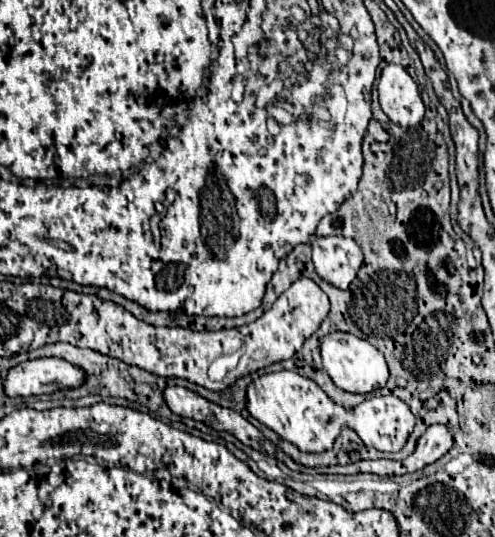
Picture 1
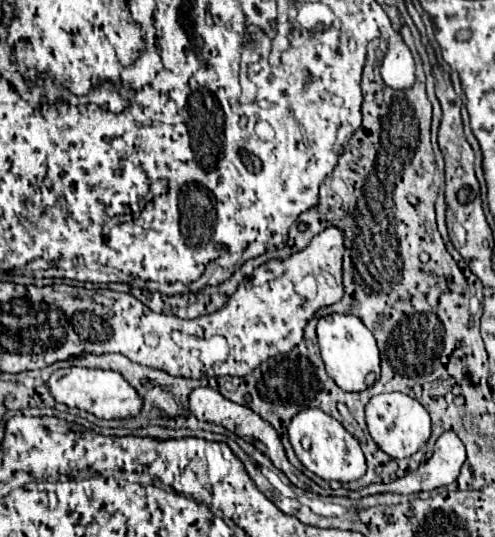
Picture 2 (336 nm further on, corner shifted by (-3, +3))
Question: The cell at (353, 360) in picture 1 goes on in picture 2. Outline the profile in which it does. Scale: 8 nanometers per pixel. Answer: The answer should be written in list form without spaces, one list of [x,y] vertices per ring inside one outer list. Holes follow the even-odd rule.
[[[329,314],[317,322],[317,344],[325,362],[327,374],[345,392],[361,392],[367,388],[365,378],[369,372],[379,372],[379,350],[373,332],[353,314]]]

